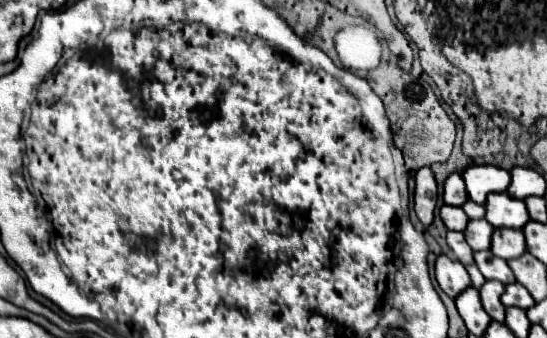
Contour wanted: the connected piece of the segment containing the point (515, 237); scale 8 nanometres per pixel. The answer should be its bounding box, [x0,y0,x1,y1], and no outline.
[491,228,525,260]

